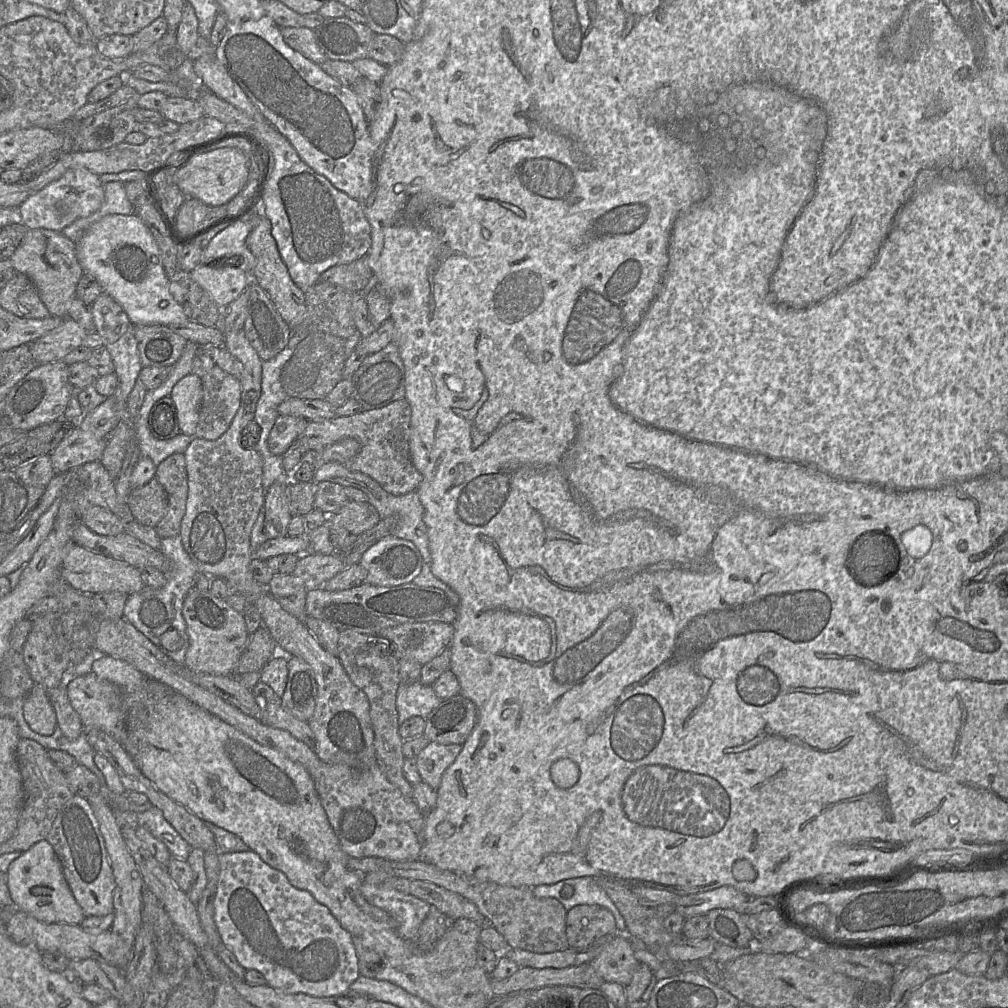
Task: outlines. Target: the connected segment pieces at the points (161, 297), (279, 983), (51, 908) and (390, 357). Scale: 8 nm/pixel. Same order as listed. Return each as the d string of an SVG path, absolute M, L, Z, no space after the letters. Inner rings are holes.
M135 213L103 217L85 231L76 248L84 272L92 275L102 291L120 304L133 325L179 327L191 321L170 291L171 282L153 235Z
M253 851L219 854L219 878L214 899L214 921L225 946L246 970L260 972L266 985L283 993L314 997L348 995L352 983L360 976L351 936L328 908L304 890L292 886L287 877L265 863Z
M46 840L37 842L23 852L9 865L4 874L10 896L17 910L44 923L79 926L86 918L71 893L60 860Z
M391 342L382 350L366 355L351 379L353 390L350 399L356 400L363 411L381 408L394 401L405 399L405 369L395 343Z

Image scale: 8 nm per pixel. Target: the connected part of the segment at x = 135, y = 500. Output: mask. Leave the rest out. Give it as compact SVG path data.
M154 477L145 485L131 491L128 506L136 521L156 528L167 513L168 496L164 487Z

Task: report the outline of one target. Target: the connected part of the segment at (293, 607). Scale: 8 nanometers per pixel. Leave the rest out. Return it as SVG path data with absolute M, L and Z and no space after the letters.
M274 573L267 591L285 611L298 620L303 621L308 616L305 611L307 590L293 574Z

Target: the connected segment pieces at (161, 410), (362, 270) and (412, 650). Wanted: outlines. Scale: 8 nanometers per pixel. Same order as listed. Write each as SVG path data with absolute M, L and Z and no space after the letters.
M170 397L153 405L148 416L148 430L159 440L169 440L180 434L176 406Z
M365 255L351 263L330 267L321 274L318 281L326 281L351 292L362 292L372 275L368 256Z
M418 622L386 628L377 636L387 640L398 660L410 658L424 665L449 646L453 634L450 623Z

